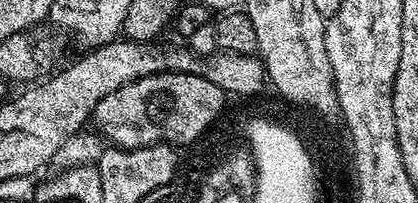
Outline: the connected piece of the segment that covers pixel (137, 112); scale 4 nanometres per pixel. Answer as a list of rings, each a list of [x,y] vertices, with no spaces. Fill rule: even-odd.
[[[152,74],[103,96],[93,110],[91,126],[106,143],[122,150],[158,144],[182,148],[220,116],[225,101],[225,91],[198,74]]]

